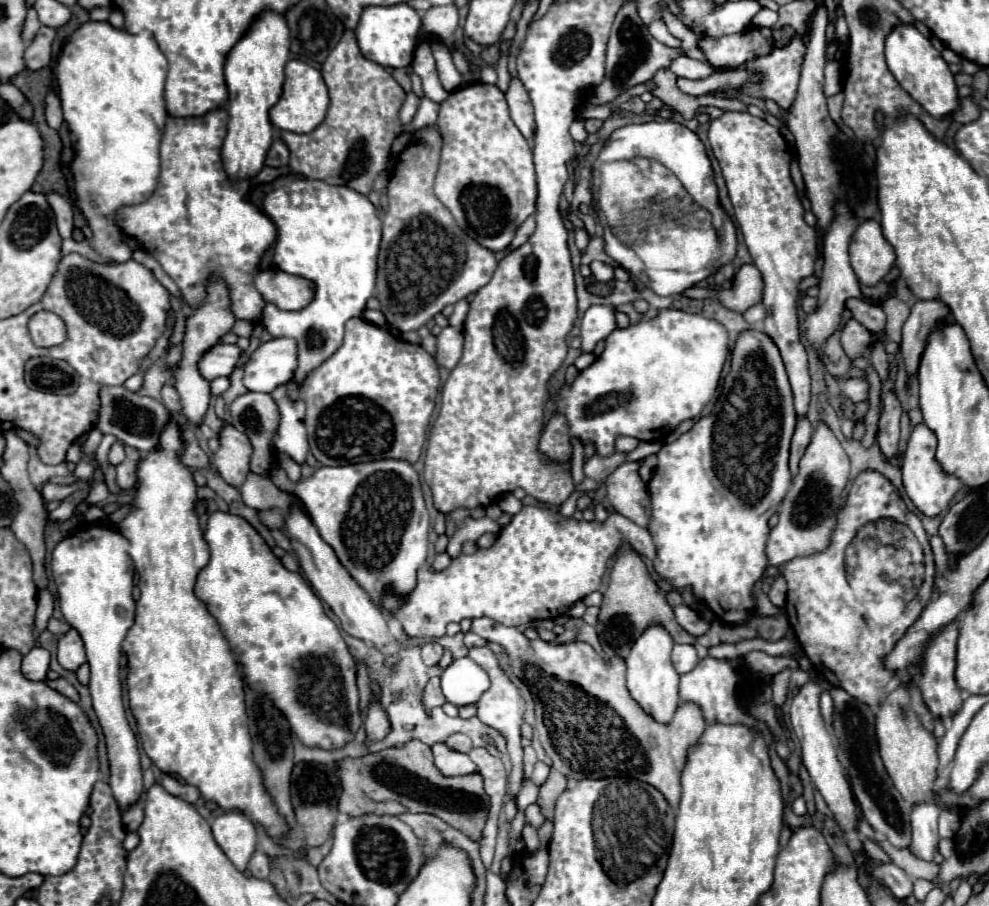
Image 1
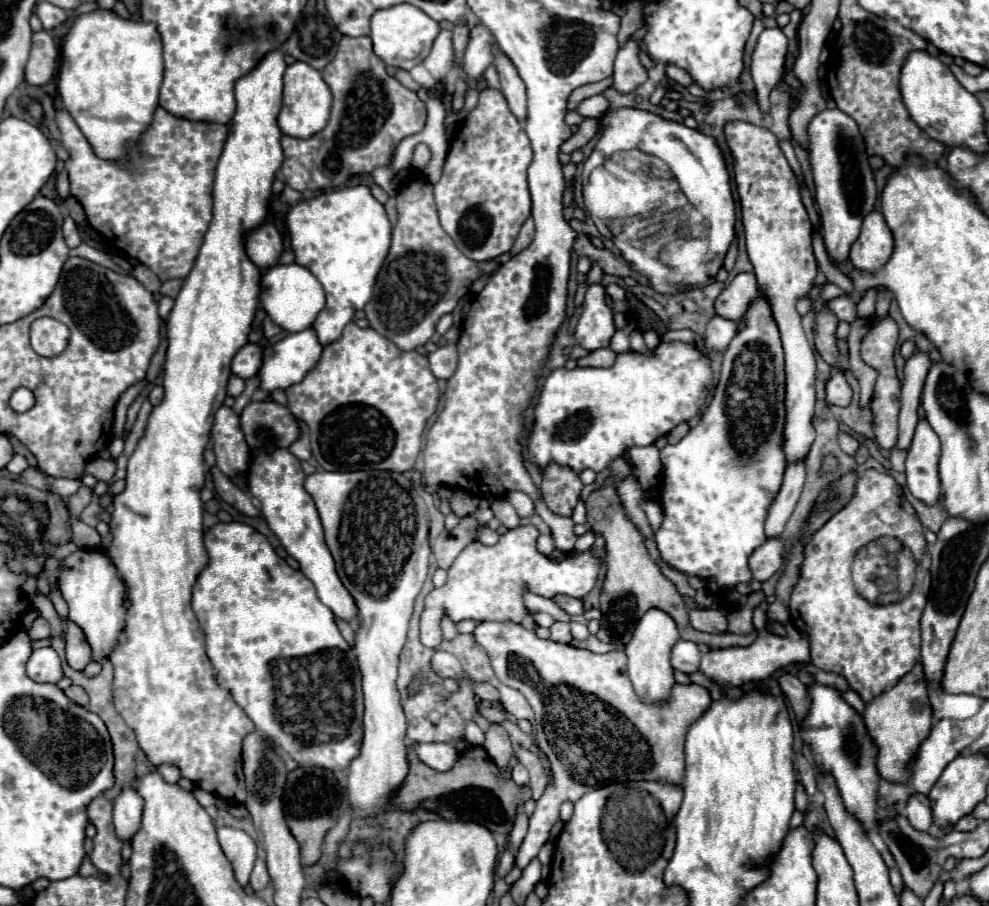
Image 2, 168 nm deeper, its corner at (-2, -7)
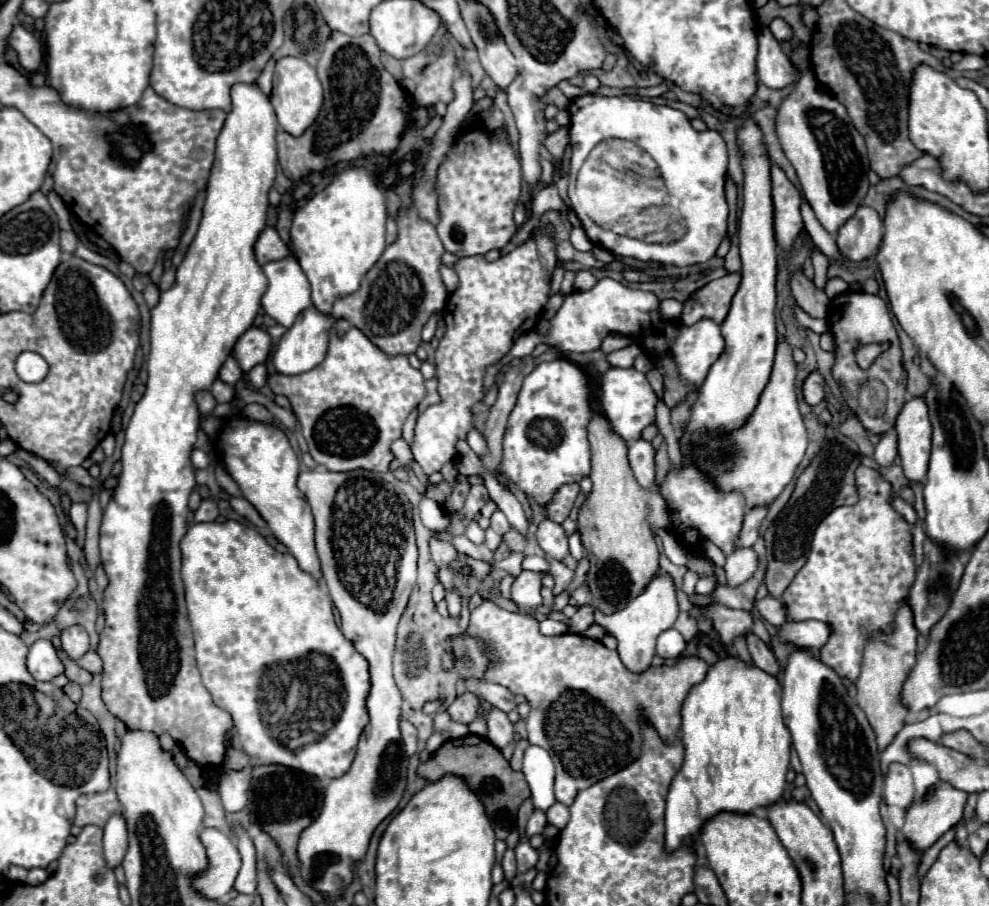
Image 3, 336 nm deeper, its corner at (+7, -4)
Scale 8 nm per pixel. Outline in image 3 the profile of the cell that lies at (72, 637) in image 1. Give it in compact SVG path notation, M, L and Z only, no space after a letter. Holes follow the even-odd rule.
M71 626L61 632L61 644L73 660L79 660L89 650L89 636L83 626Z

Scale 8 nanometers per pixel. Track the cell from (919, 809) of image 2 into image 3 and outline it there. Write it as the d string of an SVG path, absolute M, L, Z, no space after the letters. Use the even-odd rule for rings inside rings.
M891 764L885 774L885 788L883 788L885 804L909 808L915 798L915 784L909 766L905 764Z

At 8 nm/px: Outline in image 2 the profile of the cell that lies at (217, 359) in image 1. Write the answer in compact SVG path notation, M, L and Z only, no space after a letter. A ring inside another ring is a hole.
M248 343L244 345L232 359L232 375L240 379L248 379L256 375L256 369L260 369L260 353L262 347Z

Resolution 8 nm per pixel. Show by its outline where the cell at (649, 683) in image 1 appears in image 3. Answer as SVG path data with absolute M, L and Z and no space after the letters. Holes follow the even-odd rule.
M659 572L651 582L645 586L645 590L633 598L623 610L617 610L613 614L603 614L603 612L594 612L594 621L605 628L607 634L615 636L619 646L617 652L623 660L623 664L631 672L643 672L651 664L651 658L655 656L655 642L657 636L671 628L673 622L677 620L679 606L677 606L677 596L675 596L675 584L673 578L667 572Z

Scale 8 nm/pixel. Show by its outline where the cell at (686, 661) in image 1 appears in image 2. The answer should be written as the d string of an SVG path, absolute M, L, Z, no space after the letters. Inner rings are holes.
M678 641L672 647L672 667L686 675L696 673L700 669L700 651L692 641Z

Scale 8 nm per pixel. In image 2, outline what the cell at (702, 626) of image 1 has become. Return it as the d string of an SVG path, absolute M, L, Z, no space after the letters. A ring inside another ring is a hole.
M692 609L690 625L696 631L704 631L704 633L724 633L726 617L718 609Z

